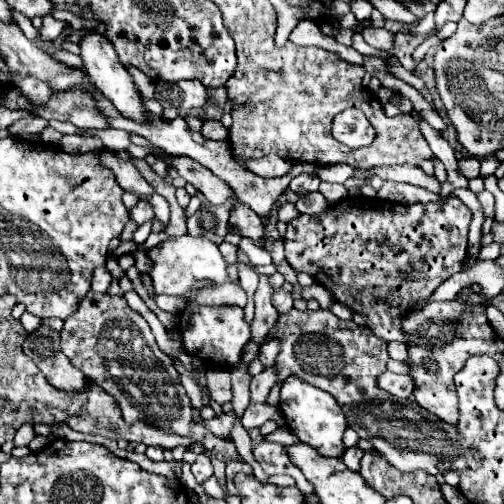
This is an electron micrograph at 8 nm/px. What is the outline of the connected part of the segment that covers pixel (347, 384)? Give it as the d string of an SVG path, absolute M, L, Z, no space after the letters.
M291 310L283 316L279 316L279 332L277 338L281 338L281 352L275 358L277 362L277 376L283 382L289 374L301 376L301 380L309 382L315 388L321 388L329 392L337 404L341 404L349 428L353 428L359 438L367 438L377 452L381 452L389 464L393 464L399 470L413 472L413 470L425 470L429 474L439 472L441 462L453 462L457 456L463 456L467 448L461 446L461 436L457 426L447 424L439 418L435 418L431 412L423 410L415 402L397 400L395 396L389 396L387 392L381 392L375 386L377 376L387 370L387 342L377 338L369 328L357 326L353 320L341 320L329 310Z

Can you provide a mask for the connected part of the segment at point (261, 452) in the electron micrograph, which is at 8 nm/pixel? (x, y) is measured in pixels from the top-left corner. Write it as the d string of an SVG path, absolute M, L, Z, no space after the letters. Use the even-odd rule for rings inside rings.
M262 441L254 448L253 455L266 474L289 475L297 480L297 488L301 488L299 490L304 495L315 495L311 483L303 478L303 474L296 466L291 464L289 456L285 456L285 448L282 445Z

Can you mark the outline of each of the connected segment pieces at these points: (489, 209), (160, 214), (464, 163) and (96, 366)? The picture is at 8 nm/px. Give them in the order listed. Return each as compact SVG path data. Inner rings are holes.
M483 190L483 192L477 194L477 198L481 202L481 210L483 210L485 220L491 220L495 216L495 200L493 200L493 194L487 192L487 190Z
M157 193L153 194L153 196L148 196L145 200L151 204L155 218L157 218L165 228L170 220L170 207L167 200Z
M471 156L461 158L459 160L459 172L465 178L477 178L479 176L479 160L477 158L471 158Z
M89 292L85 300L81 300L79 310L69 316L69 320L65 320L61 328L61 352L71 360L73 366L77 366L89 378L89 382L101 386L109 396L115 398L125 422L131 422L131 408L135 408L143 422L163 428L165 420L173 414L173 406L183 406L183 426L191 424L191 404L185 394L185 388L181 386L179 372L173 368L171 358L159 350L145 318L131 310L123 296Z

